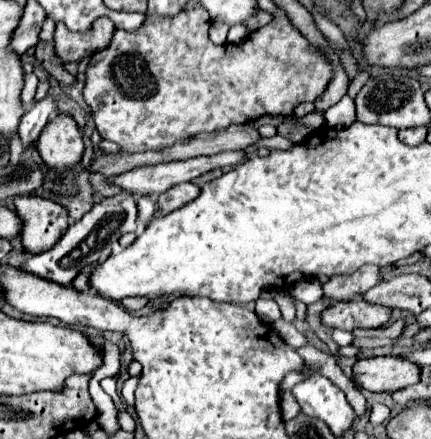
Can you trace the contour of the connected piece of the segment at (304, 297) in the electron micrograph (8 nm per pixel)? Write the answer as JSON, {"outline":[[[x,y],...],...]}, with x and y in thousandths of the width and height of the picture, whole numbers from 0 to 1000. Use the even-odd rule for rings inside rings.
{"outline":[[[729,633],[696,638],[696,647],[682,647],[682,651],[673,656],[673,670],[677,670],[682,679],[691,679],[696,688],[705,688],[705,692],[724,692],[724,688],[752,679],[747,651],[742,651],[742,642],[729,638]]]}

